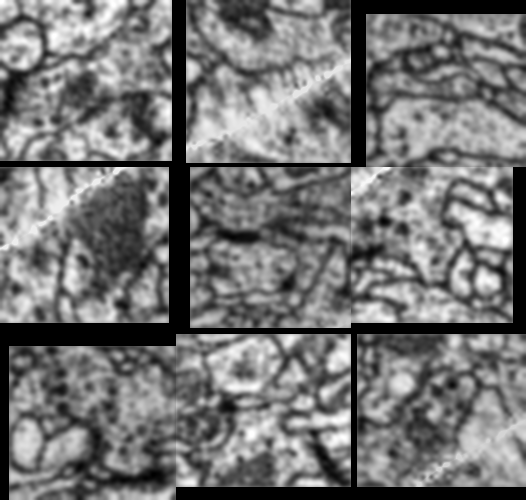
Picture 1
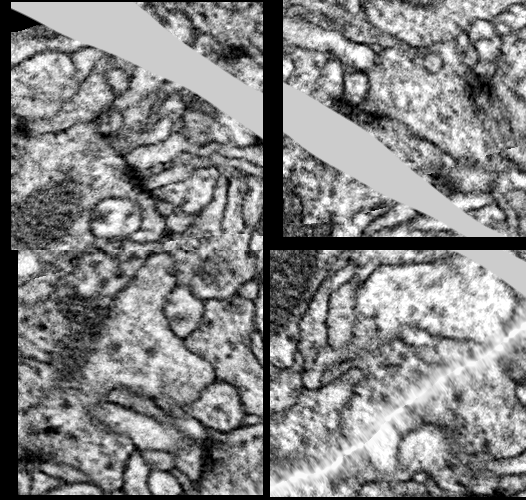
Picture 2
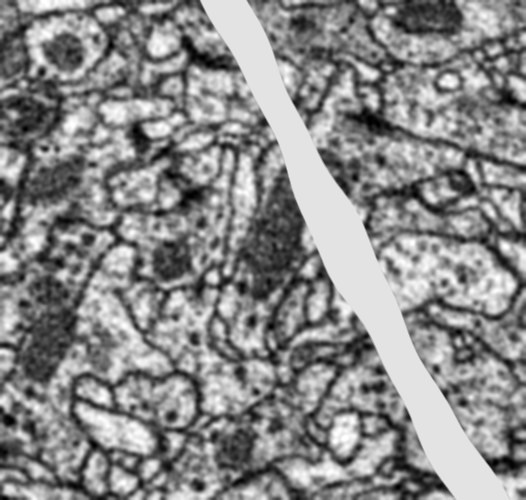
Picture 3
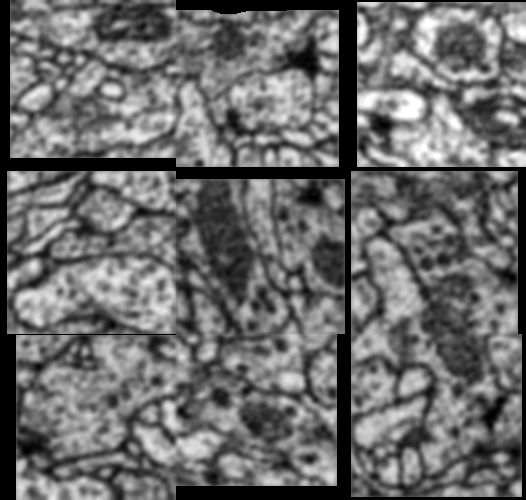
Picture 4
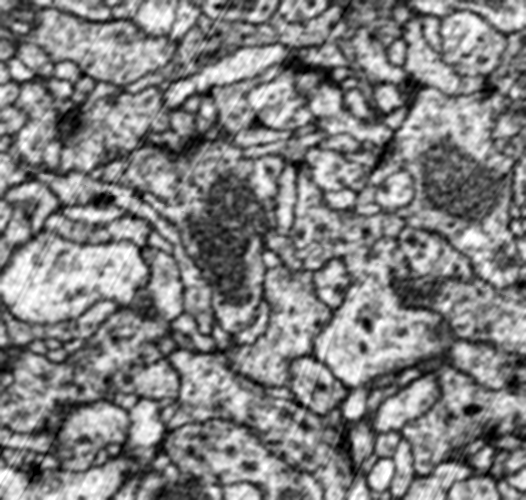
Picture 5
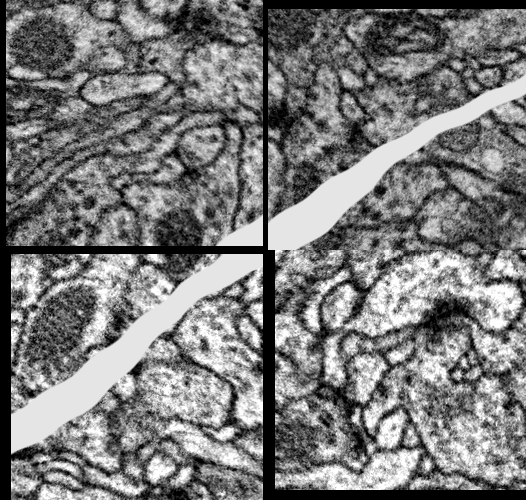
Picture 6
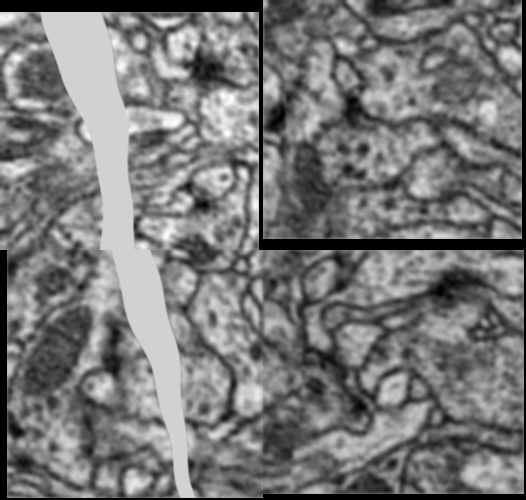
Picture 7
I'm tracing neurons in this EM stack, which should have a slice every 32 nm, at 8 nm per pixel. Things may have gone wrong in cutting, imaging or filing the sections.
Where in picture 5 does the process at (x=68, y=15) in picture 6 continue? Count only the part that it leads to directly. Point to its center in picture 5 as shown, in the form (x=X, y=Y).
(x=474, y=51)

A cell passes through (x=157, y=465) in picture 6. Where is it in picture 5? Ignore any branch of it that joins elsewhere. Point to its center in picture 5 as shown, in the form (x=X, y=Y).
(x=380, y=476)

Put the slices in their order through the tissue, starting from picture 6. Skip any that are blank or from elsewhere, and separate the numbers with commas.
6, 7, 4, 3, 1, 2, 5

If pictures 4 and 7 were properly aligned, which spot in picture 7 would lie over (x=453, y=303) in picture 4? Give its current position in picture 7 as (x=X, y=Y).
(x=57, y=302)

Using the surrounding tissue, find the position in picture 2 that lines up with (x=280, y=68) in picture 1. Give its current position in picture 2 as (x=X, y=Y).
(x=454, y=32)

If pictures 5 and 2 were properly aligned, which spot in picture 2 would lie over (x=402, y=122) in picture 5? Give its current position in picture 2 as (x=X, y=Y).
(x=114, y=151)

